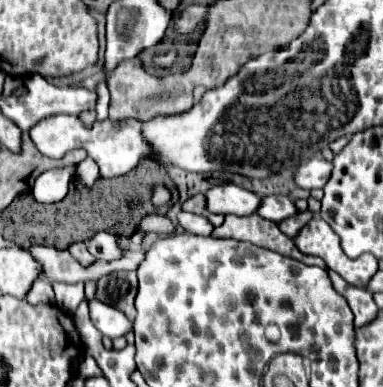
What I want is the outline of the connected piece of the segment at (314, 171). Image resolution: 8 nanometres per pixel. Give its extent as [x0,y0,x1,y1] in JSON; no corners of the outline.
[294,154,332,190]

